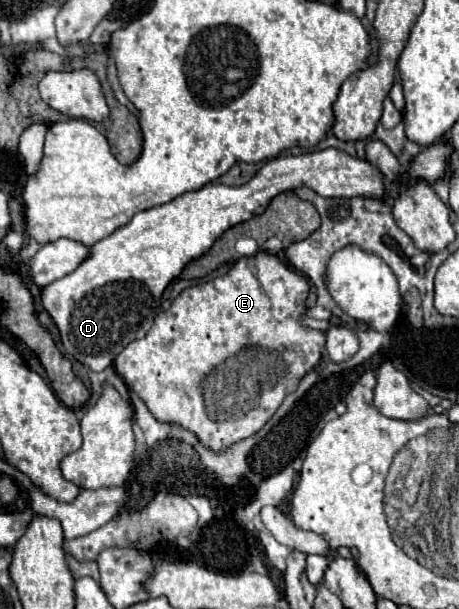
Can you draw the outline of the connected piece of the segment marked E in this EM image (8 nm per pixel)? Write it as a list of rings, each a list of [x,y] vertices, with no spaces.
[[[260,251],[254,257],[242,257],[228,275],[184,289],[170,309],[156,315],[144,339],[136,339],[124,347],[114,361],[114,369],[160,423],[180,423],[180,427],[192,431],[210,451],[226,451],[232,443],[258,433],[284,397],[320,361],[318,343],[324,343],[324,331],[308,329],[300,323],[300,315],[306,311],[304,301],[308,289],[310,285],[302,273],[286,267],[270,253]]]

